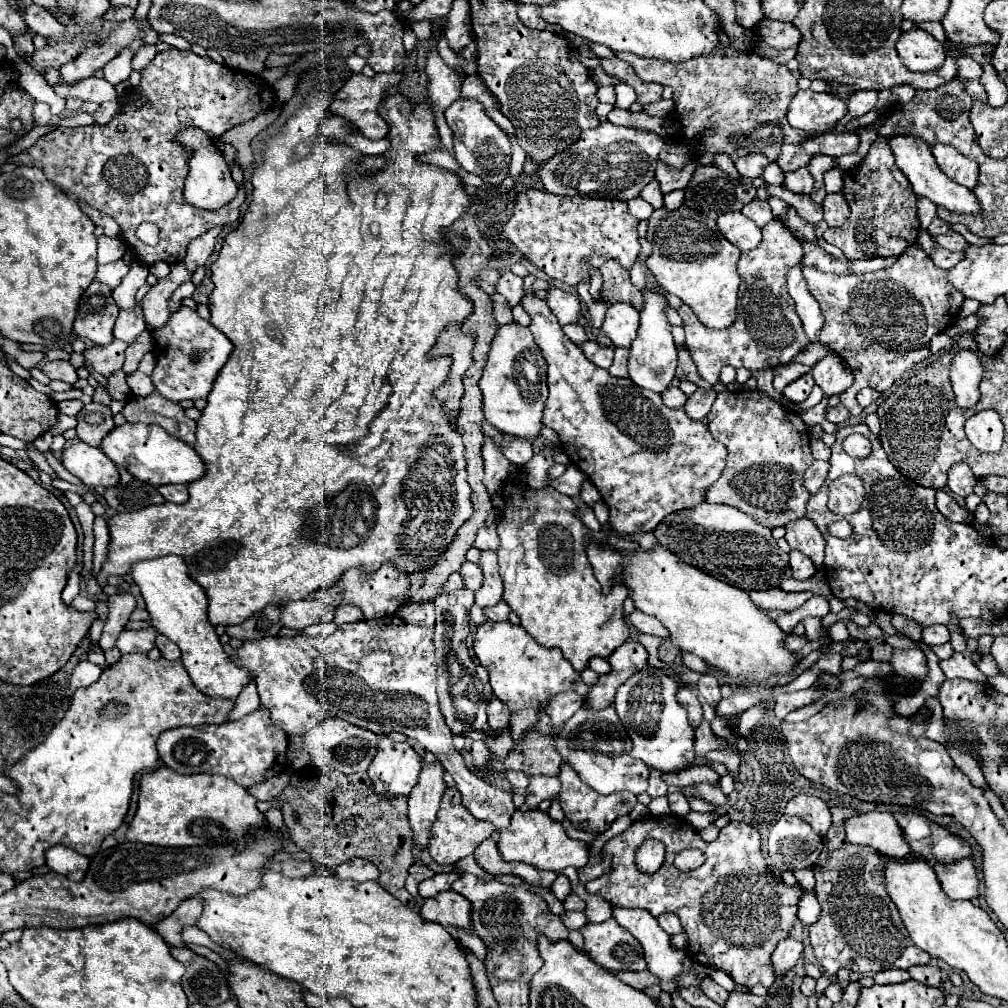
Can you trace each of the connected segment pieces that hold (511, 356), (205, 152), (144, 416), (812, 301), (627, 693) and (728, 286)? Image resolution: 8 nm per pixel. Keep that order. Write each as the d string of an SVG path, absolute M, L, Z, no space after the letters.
M518 322L500 326L492 340L484 374L478 382L484 394L486 420L500 432L508 432L528 440L536 438L542 428L542 410L548 396L546 372L548 362L544 360L544 354L534 342L530 330Z
M182 124L180 130L176 132L174 138L178 144L184 144L190 150L190 172L186 178L186 186L184 186L184 198L188 204L204 208L204 210L216 210L220 206L224 206L226 202L230 202L238 190L238 184L232 180L230 170L226 166L226 160L222 156L222 152L218 150L218 146L214 144L214 140L200 128L196 126L186 126Z
M152 392L148 396L130 398L122 410L128 422L144 422L158 424L172 436L184 440L186 444L194 444L196 422L190 420L184 408L178 402L164 398L160 392Z
M800 264L792 266L788 272L788 294L796 304L796 312L804 324L806 336L812 344L818 344L818 336L824 328L824 316L816 298L810 294L804 276L800 276Z
M648 664L646 668L642 668L634 676L630 676L618 688L616 702L614 702L614 708L616 708L618 716L620 716L620 722L624 724L628 736L634 742L632 756L634 758L640 758L644 764L648 764L652 768L658 768L662 772L682 770L682 768L688 768L694 762L694 730L692 730L692 726L690 726L688 718L686 718L686 708L676 698L676 692L678 690L680 690L680 684L672 676L668 676L666 672L662 672L656 666L650 666Z
M686 206L672 212L658 208L648 220L648 240L654 246L654 252L648 258L648 270L654 274L656 282L688 304L704 326L718 330L732 326L740 286L736 272L740 248L720 234L716 222Z

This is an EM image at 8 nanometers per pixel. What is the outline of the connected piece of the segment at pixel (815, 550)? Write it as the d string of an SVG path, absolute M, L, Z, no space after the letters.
M800 518L800 520L786 524L786 536L784 538L788 540L790 548L804 552L808 558L812 558L816 568L822 568L824 538L812 520Z

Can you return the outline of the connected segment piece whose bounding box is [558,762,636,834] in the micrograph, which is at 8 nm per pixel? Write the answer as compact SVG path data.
M568 762L562 764L560 768L560 782L562 782L562 790L560 790L560 806L566 814L568 820L572 820L576 826L584 828L584 830L590 830L594 834L600 834L604 832L618 816L622 814L630 814L630 810L634 808L636 804L636 796L628 791L621 791L620 794L610 794L610 796L600 796L596 794L596 790L592 790L590 786L586 786L578 772L568 766Z

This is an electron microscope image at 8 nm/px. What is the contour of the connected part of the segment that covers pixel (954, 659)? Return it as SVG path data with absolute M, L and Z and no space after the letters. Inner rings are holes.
M962 633L966 644L968 644L968 650L964 654L952 654L948 660L940 660L940 668L944 670L944 674L948 678L963 678L969 681L986 682L987 677L972 664L970 660L970 654L976 650L976 640L972 640Z

